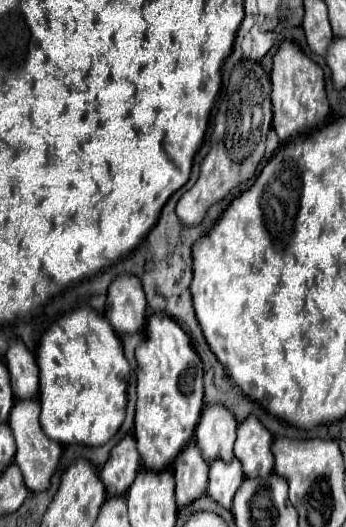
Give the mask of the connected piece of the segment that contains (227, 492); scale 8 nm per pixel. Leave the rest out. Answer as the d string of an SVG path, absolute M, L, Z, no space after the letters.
M237 458L231 462L225 460L211 460L209 462L209 484L207 484L207 494L219 502L223 508L231 508L231 500L241 486L245 474Z

